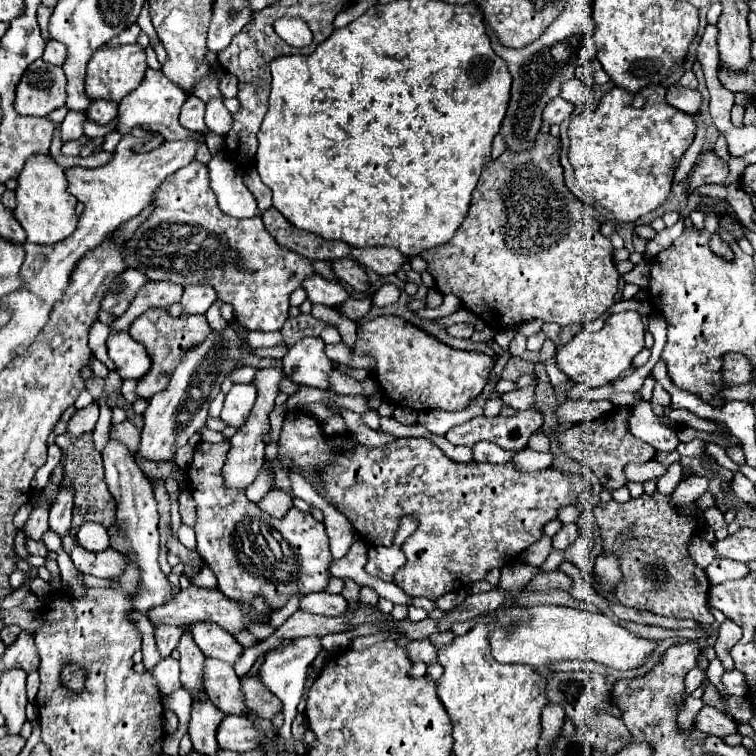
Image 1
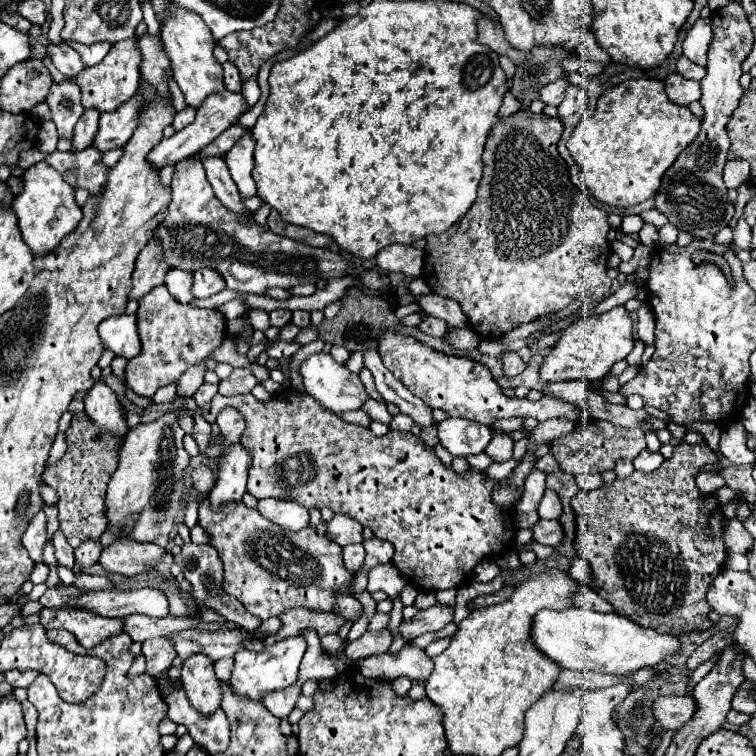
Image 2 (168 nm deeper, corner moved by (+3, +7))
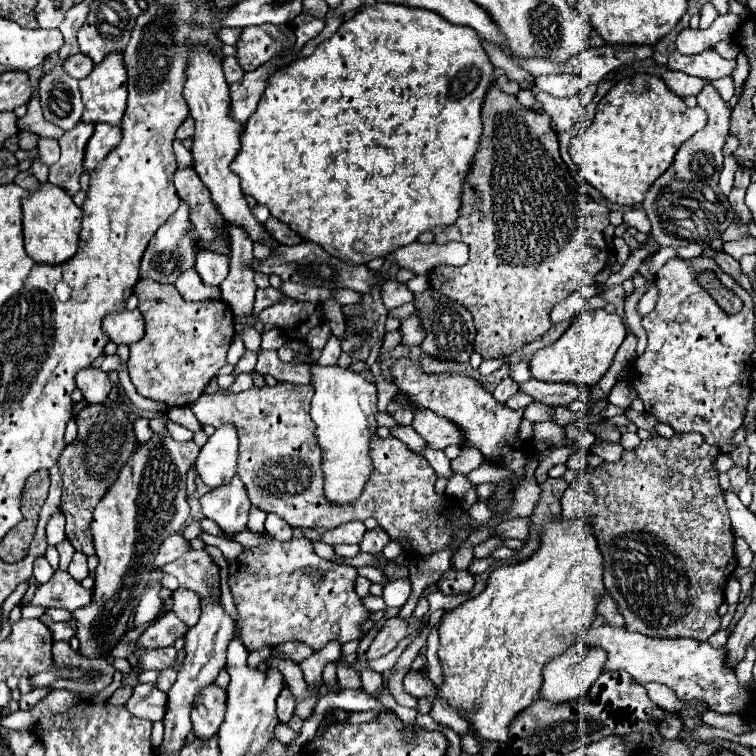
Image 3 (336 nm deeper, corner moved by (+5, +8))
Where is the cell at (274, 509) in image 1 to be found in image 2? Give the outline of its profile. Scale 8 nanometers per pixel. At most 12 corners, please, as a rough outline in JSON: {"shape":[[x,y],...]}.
{"shape":[[261,499],[263,517],[287,531],[309,523],[309,511],[293,501]]}

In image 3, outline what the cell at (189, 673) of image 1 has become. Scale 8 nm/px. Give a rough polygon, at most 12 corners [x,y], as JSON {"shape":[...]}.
{"shape":[[205,686],[191,720],[199,738],[213,736],[225,714],[225,690]]}

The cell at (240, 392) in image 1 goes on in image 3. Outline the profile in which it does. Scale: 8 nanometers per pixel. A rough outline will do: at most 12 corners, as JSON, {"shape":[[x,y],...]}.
{"shape":[[223,424],[195,468],[209,488],[237,470],[237,430]]}

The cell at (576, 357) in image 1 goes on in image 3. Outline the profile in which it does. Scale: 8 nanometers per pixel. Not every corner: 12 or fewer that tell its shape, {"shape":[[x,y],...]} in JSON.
{"shape":[[585,310],[531,358],[543,382],[595,386],[627,336],[607,310]]}

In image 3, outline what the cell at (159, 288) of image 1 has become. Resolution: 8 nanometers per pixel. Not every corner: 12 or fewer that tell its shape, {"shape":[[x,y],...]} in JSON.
{"shape":[[185,270],[175,288],[187,302],[217,300],[221,290],[201,284],[195,270]]}

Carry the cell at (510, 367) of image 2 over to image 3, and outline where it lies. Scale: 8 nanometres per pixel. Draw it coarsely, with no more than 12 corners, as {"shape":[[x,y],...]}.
{"shape":[[509,376],[497,384],[493,396],[505,402],[519,390]]}

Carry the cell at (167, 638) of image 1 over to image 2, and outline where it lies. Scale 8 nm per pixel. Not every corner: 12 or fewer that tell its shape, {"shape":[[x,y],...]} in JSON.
{"shape":[[167,637],[143,641],[147,667],[155,677],[177,657]]}

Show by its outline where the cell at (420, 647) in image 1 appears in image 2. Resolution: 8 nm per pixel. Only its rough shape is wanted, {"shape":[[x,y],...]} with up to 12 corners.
{"shape":[[405,643],[397,655],[361,659],[357,669],[369,679],[393,681],[407,675],[427,683],[433,661]]}

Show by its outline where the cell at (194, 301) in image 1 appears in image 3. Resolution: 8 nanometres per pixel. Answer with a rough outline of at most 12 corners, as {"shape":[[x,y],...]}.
{"shape":[[199,250],[195,270],[203,284],[219,286],[229,258]]}

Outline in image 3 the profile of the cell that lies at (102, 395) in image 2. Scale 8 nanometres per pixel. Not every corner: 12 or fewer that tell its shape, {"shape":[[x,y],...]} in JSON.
{"shape":[[99,368],[77,374],[87,404],[105,404],[111,382]]}

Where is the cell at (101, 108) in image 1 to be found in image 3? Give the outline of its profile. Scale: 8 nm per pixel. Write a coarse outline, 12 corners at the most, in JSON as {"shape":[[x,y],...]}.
{"shape":[[81,122],[59,138],[61,158],[49,182],[69,196],[79,190],[85,144],[93,124]]}

